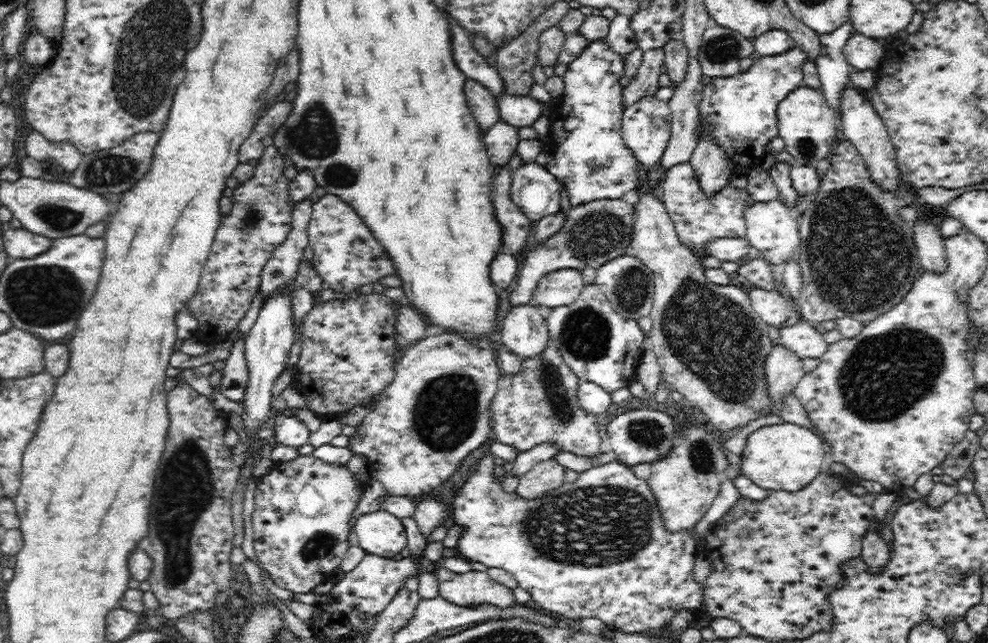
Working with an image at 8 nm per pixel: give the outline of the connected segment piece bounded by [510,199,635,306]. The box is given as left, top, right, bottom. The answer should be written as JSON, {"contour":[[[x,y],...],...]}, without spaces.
{"contour":[[[623,199],[592,200],[588,204],[572,206],[564,224],[556,234],[546,242],[538,243],[527,252],[518,275],[516,287],[510,295],[511,306],[514,304],[533,304],[533,290],[540,279],[549,272],[561,268],[575,268],[581,271],[586,266],[598,268],[605,262],[624,255],[624,250],[632,242],[635,208]]]}

